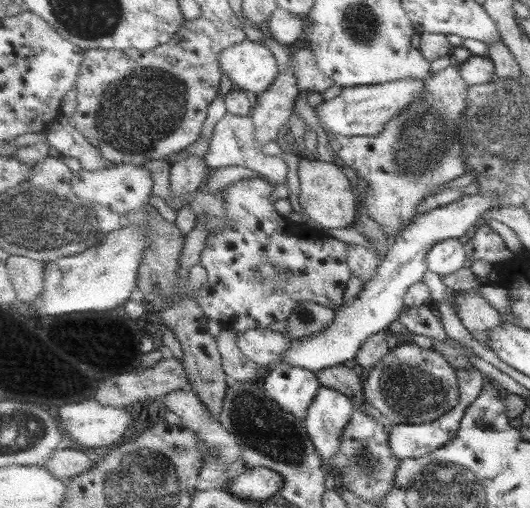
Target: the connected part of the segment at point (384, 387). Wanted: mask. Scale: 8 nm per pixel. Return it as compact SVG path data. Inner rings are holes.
M412 341L394 348L380 364L373 368L372 372L366 375L365 387L367 401L395 424L403 425L434 422L445 414L452 413L452 410L460 405L463 396L459 372L448 361L448 358L436 350L420 348Z

